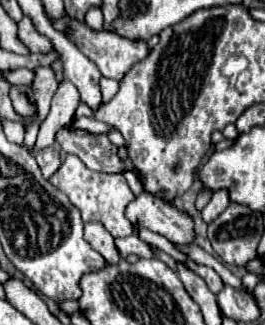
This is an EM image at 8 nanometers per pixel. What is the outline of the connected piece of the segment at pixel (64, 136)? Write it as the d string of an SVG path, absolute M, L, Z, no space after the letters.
M61 128L57 132L57 144L63 152L79 156L87 168L101 172L123 172L133 170L131 162L121 162L117 158L117 146L109 142L105 134L85 134L85 138L73 134L69 128Z

